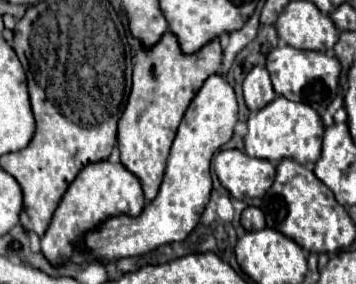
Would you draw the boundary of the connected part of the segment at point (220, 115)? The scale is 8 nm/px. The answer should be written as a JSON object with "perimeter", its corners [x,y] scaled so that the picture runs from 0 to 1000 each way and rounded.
{"perimeter":[[[593,264],[548,349],[537,356],[503,454],[497,482],[480,511],[469,602],[452,644],[441,694],[407,722],[390,764],[312,764],[272,813],[239,827],[233,856],[250,891],[244,905],[278,905],[289,933],[323,919],[334,905],[402,898],[447,863],[514,849],[559,785],[576,722],[587,715],[593,680],[590,574],[598,539],[632,511],[654,482],[654,454],[666,433],[666,342],[654,306],[626,264]]]}

